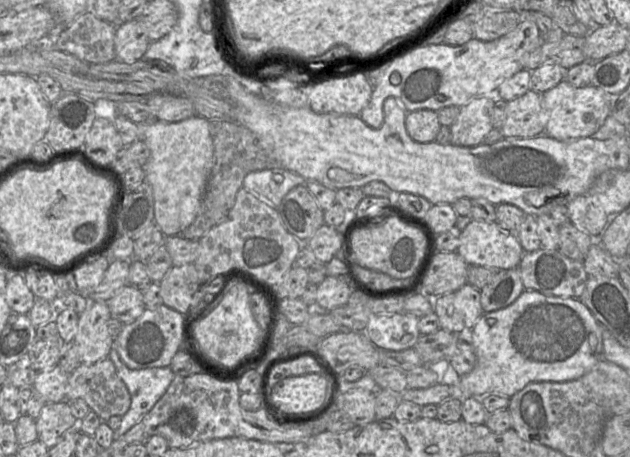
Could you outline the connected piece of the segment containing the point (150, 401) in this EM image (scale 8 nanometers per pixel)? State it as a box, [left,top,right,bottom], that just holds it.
[109,339,176,440]

